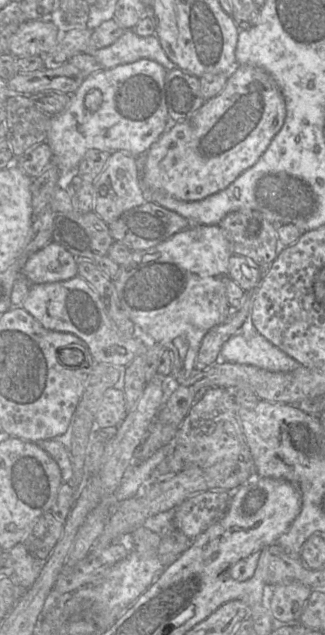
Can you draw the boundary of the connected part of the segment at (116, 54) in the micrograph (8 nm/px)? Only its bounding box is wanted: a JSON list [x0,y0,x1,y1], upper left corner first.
[91,29,177,70]

